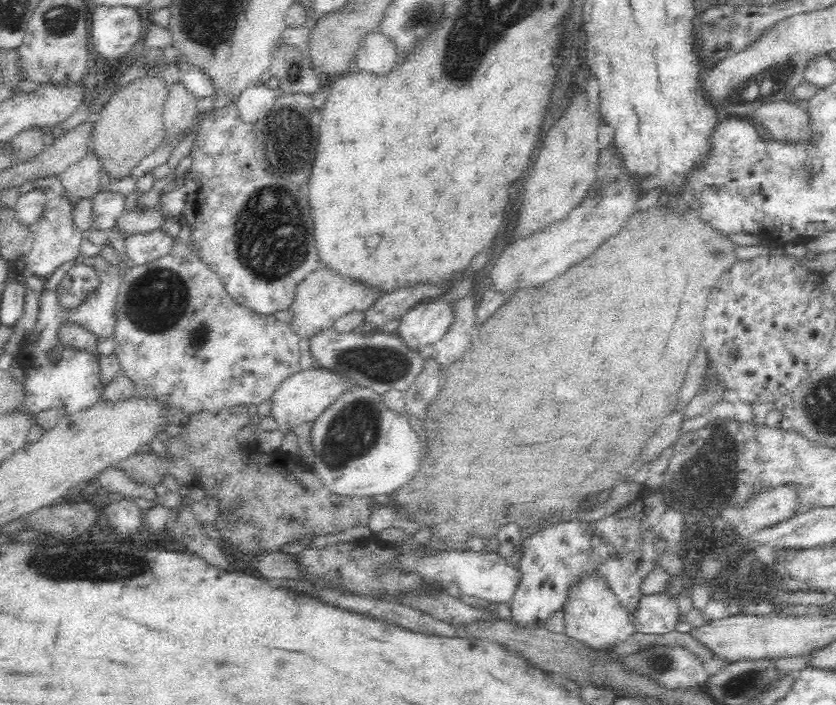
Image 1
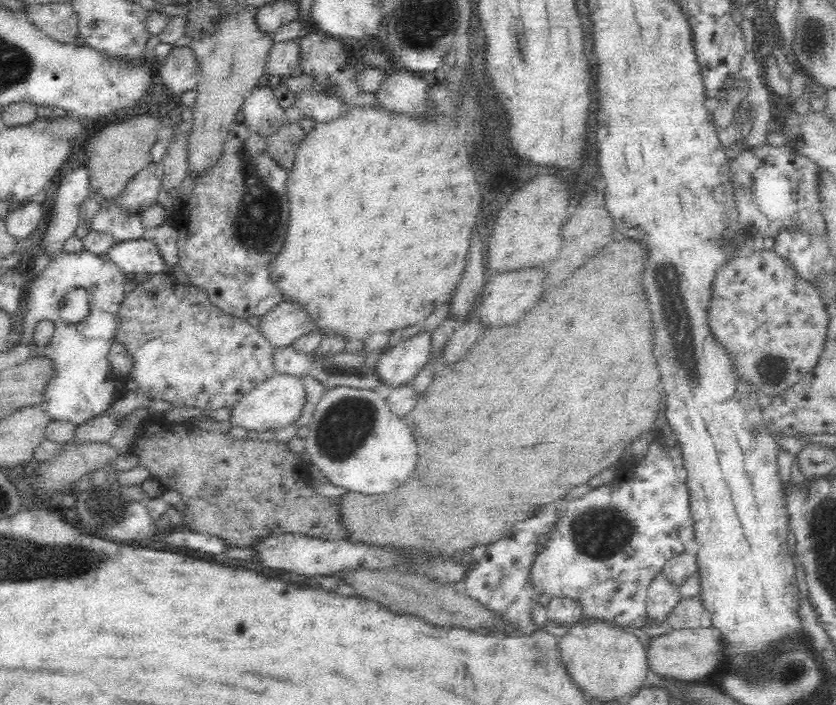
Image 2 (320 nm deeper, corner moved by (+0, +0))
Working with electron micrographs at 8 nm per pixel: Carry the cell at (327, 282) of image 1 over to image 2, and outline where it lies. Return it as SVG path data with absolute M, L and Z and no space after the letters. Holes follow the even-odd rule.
M286 299L261 318L262 329L278 347L292 345L307 334L320 331L320 323L308 313L308 309L294 299Z

